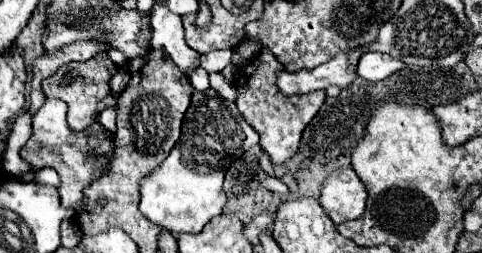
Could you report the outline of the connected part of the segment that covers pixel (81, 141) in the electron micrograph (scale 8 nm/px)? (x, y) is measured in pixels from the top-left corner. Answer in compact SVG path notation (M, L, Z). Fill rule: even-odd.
M46 98L44 106L36 112L36 116L32 120L32 136L24 144L20 156L34 170L42 170L46 166L54 168L60 176L58 192L60 192L62 206L78 210L82 206L82 198L84 198L82 190L94 178L98 178L106 170L106 166L110 164L112 152L114 152L114 138L106 136L102 124L98 124L98 122L94 122L90 126L90 130L82 130L82 132L72 130L66 120L67 109L67 104L64 101Z

